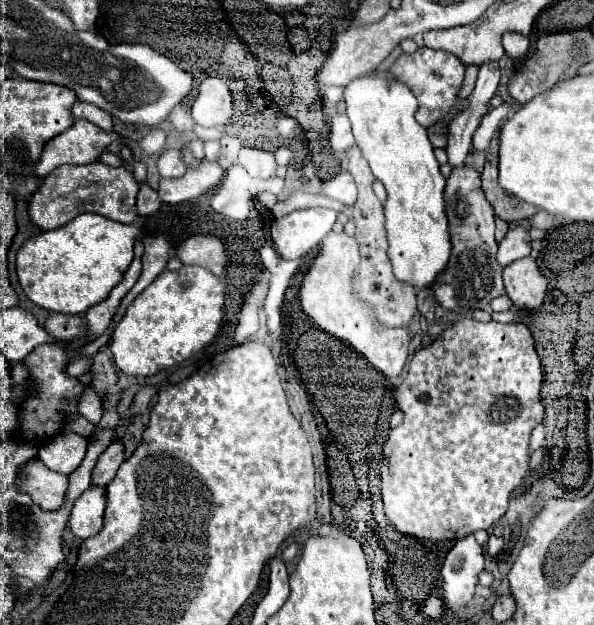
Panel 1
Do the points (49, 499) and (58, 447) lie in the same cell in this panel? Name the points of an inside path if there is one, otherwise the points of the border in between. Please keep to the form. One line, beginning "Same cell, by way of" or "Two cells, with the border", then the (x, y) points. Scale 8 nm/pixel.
Two cells, with the border (37, 457), (50, 470), (69, 477)

